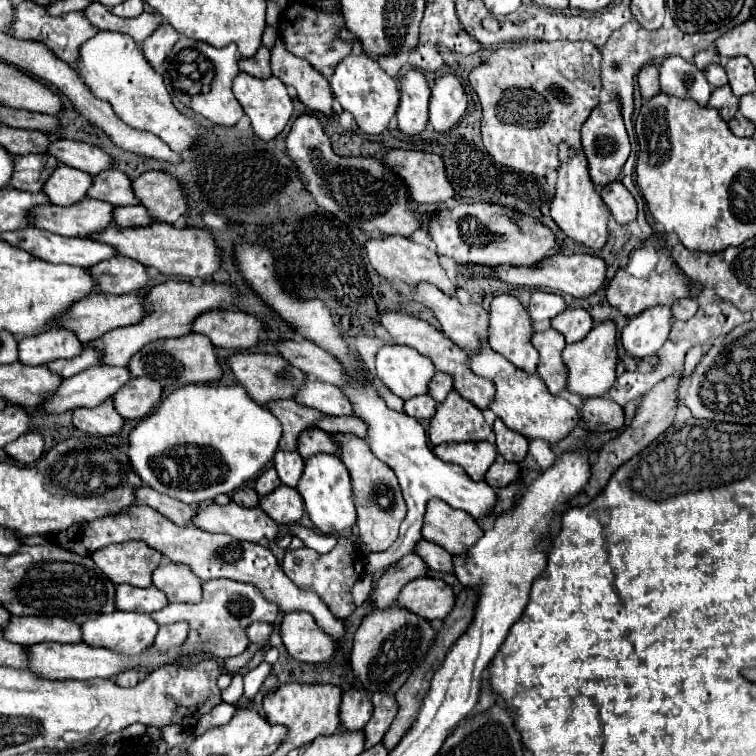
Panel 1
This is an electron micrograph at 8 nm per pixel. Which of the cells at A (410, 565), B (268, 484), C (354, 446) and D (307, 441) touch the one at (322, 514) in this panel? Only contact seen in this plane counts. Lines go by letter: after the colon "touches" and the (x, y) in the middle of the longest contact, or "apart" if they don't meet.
A: apart
B: apart
C: touches (351, 485)
D: touches (321, 452)

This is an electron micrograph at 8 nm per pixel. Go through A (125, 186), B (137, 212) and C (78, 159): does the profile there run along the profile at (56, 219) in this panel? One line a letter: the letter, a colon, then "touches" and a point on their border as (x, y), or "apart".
A: touches (101, 200)
B: touches (113, 215)
C: apart

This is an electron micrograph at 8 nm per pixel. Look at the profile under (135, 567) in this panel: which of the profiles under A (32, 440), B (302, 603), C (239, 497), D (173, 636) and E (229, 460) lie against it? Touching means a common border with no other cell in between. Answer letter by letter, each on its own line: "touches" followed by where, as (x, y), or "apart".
A: apart
B: touches (131, 540)
C: apart
D: apart
E: apart

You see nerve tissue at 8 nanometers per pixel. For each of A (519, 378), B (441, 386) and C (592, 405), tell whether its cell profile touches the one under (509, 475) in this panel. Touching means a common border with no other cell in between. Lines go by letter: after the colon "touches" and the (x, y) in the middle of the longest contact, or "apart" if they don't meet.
A: apart
B: apart
C: apart

